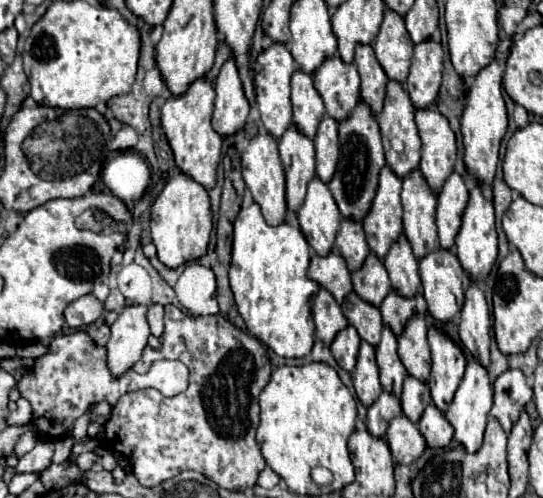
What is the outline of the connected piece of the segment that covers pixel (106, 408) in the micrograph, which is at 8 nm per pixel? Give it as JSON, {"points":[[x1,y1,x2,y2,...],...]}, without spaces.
{"points":[[100,402,92,408,92,414,90,414,90,422,98,422,98,424,106,424,108,418,110,418,110,410,112,406,106,404,106,402]]}

